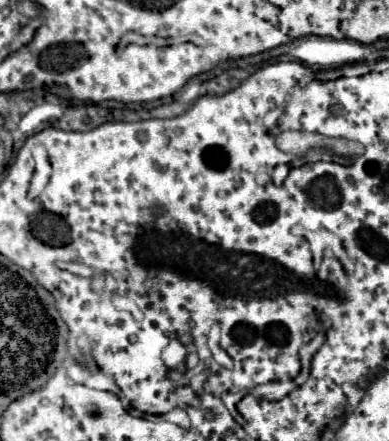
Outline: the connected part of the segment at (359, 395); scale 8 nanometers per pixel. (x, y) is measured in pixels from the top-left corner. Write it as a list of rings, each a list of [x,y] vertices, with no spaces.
[[[345,383],[342,385],[343,393],[347,399],[347,411],[352,412],[357,405],[359,404],[359,401],[363,398],[363,395],[365,394],[364,390],[352,386],[349,383]]]

